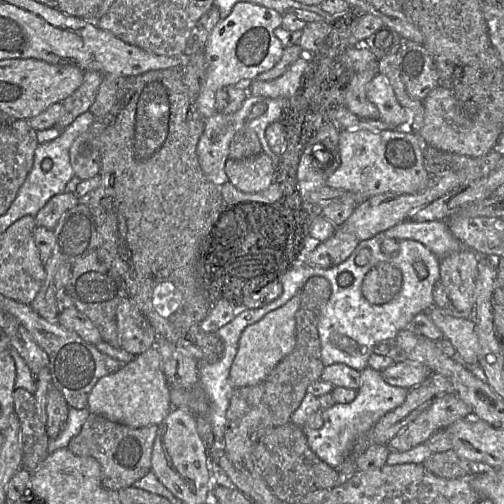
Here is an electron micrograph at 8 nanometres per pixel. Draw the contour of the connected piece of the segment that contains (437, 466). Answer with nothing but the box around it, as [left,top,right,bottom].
[422,450,473,479]

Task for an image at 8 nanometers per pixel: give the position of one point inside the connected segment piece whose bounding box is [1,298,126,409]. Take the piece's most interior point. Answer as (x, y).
(76, 366)

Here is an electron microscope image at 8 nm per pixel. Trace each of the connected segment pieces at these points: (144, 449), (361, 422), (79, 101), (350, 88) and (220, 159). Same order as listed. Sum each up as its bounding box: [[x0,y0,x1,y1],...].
[[68,413,157,491],[291,366,409,469],[55,71,103,128],[344,60,379,119],[197,95,286,187]]

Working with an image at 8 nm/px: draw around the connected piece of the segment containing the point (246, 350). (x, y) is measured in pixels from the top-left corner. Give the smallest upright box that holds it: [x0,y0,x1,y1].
[229,292,300,389]

